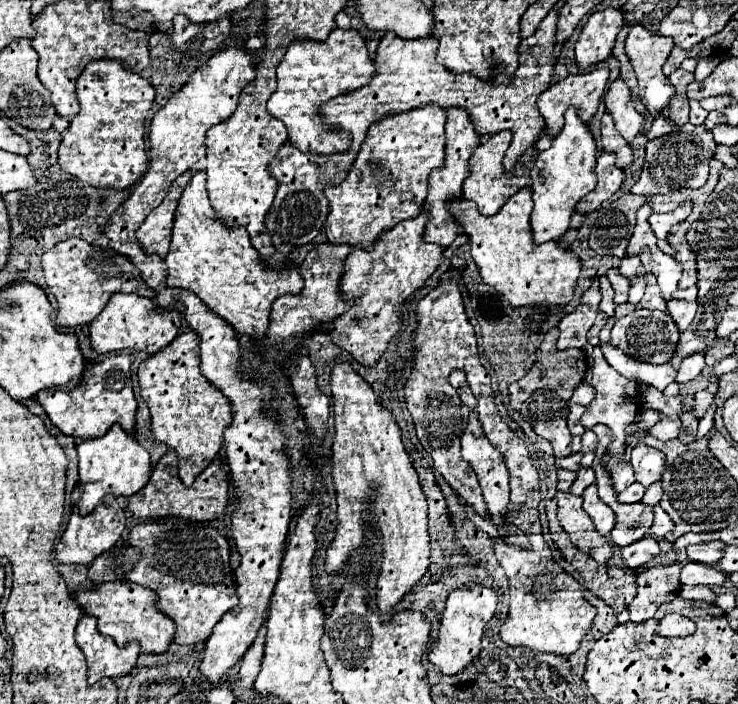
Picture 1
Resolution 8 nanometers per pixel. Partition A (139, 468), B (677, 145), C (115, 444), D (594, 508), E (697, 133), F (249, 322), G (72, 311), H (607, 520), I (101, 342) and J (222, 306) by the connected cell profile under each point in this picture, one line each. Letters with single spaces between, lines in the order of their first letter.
A C
B E
D H
F J
G
I

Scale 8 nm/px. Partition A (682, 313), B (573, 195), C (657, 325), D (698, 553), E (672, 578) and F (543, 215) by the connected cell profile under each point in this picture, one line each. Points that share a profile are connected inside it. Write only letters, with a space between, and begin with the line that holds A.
A
B F
C
D
E

